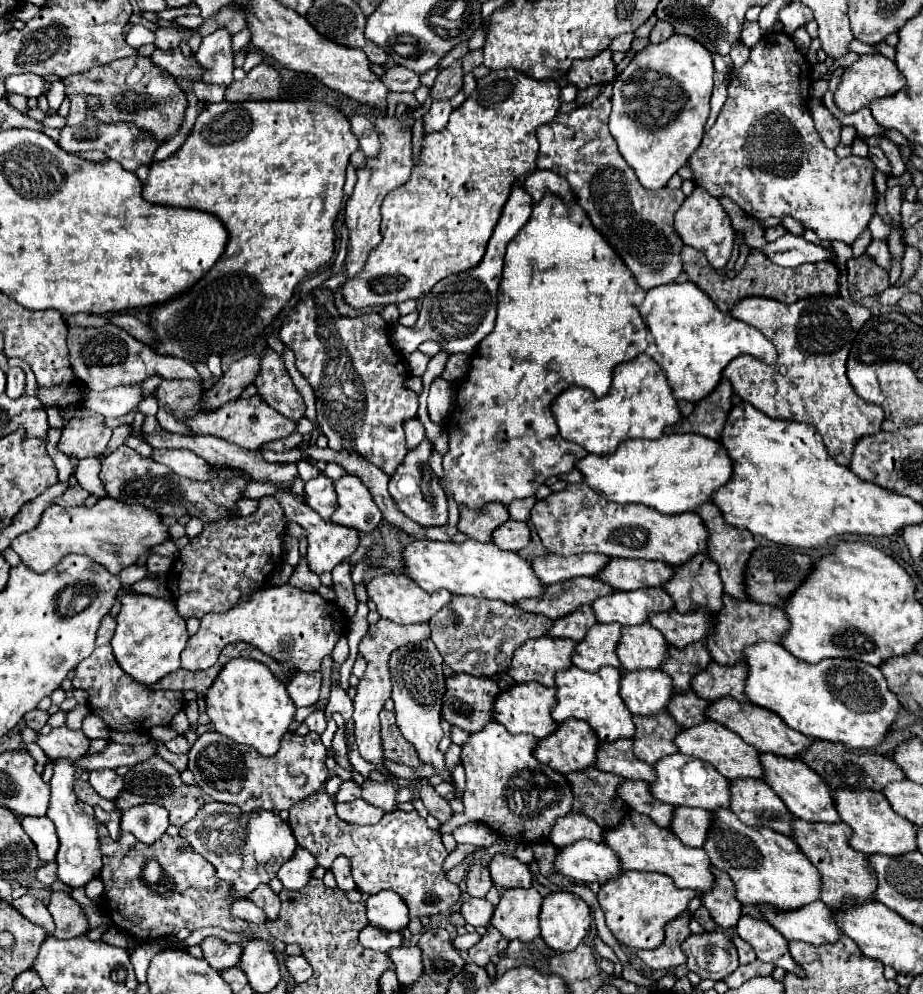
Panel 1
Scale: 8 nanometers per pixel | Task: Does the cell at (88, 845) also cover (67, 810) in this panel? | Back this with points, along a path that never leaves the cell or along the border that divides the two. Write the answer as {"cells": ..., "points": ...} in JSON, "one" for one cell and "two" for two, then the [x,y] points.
{"cells":"one","points":[[73,815]]}

